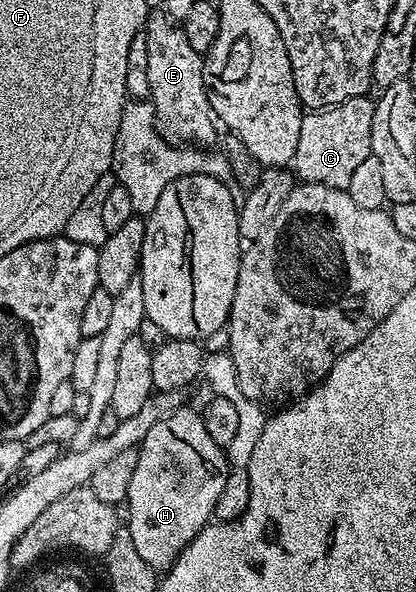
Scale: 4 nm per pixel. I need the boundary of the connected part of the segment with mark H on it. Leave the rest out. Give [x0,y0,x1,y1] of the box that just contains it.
[126,406,226,570]

